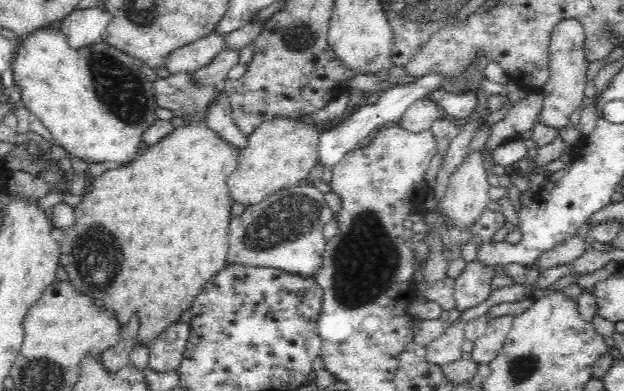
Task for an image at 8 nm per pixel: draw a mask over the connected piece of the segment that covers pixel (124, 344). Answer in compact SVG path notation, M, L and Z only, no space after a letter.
M133 314L126 326L121 330L118 342L109 349L99 354L99 361L108 373L118 372L122 366L129 364L130 353L137 344L137 336L139 333L139 316Z

